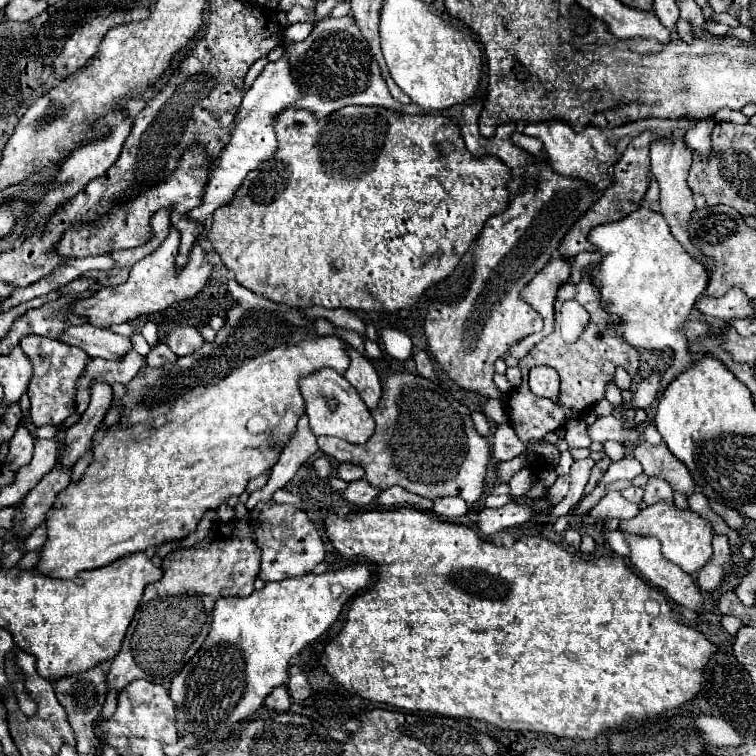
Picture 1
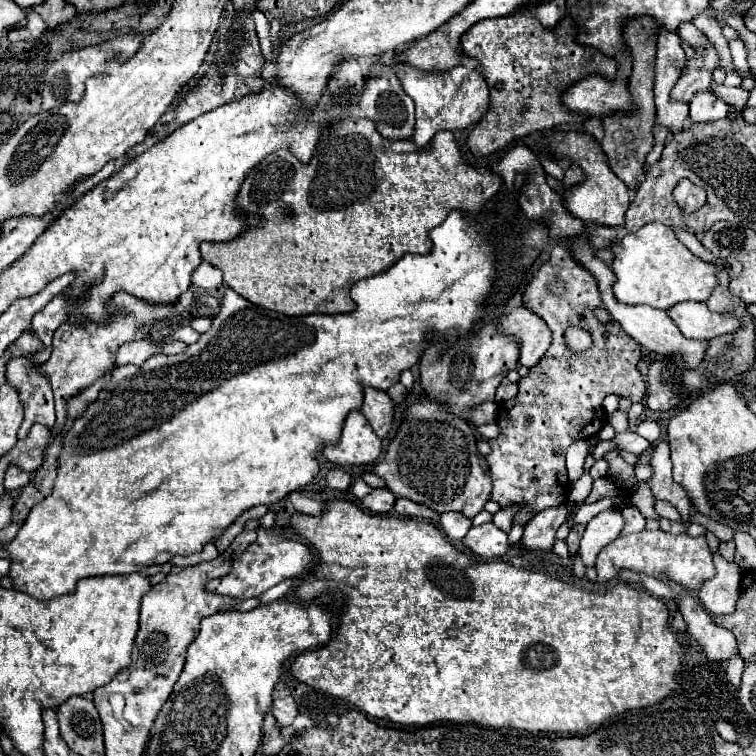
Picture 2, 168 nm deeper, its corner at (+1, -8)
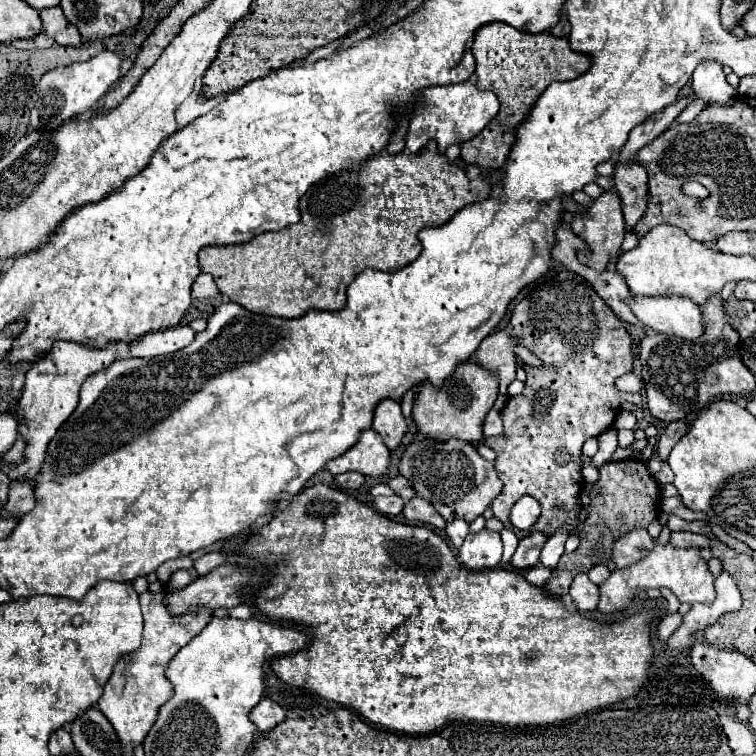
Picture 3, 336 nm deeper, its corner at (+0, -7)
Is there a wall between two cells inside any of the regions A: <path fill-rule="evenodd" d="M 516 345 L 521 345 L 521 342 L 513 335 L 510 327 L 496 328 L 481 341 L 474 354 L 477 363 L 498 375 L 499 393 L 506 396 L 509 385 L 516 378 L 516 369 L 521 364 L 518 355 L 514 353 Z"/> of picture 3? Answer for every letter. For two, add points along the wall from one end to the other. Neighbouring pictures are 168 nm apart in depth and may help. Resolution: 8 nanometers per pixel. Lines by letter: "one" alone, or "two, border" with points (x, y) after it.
A: one

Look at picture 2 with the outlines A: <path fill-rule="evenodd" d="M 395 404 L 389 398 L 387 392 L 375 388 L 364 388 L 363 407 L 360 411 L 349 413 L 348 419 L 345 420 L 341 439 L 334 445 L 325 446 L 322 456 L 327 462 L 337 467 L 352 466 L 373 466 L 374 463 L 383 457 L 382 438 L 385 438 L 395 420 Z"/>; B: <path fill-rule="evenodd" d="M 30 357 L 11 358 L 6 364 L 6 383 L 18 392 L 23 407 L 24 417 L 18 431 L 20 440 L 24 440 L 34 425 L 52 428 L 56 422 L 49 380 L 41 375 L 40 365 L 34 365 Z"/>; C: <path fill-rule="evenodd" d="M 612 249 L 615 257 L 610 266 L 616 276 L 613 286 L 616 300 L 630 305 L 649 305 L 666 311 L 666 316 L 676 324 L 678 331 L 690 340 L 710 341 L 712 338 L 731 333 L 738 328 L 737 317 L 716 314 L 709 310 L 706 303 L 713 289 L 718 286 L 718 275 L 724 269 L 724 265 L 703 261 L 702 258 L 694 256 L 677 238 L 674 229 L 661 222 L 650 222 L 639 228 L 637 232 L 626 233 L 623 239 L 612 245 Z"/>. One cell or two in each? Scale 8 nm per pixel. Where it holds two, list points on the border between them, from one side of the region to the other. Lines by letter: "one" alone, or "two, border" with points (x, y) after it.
A: two, border (360, 411), (369, 425), (380, 439)
B: one
C: two, border (705, 301), (679, 301), (665, 310)

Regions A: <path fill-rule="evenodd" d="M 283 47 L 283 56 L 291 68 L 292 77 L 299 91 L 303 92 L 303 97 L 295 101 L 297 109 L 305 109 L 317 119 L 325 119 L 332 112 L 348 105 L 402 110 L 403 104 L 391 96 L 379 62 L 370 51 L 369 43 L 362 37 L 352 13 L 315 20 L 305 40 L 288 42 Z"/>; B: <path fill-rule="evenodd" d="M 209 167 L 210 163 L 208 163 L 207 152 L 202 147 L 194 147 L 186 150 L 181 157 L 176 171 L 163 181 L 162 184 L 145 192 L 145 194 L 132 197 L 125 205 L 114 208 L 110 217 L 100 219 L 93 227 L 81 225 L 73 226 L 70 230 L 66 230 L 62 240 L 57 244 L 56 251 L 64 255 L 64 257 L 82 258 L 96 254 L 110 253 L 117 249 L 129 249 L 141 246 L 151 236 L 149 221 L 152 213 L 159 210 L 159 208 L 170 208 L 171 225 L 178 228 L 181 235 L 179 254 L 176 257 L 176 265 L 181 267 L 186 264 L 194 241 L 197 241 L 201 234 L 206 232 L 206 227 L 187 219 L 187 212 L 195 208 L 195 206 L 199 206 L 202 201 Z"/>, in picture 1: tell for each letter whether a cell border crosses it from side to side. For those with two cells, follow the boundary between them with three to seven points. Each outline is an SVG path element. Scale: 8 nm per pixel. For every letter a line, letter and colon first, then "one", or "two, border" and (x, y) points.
A: one
B: one

